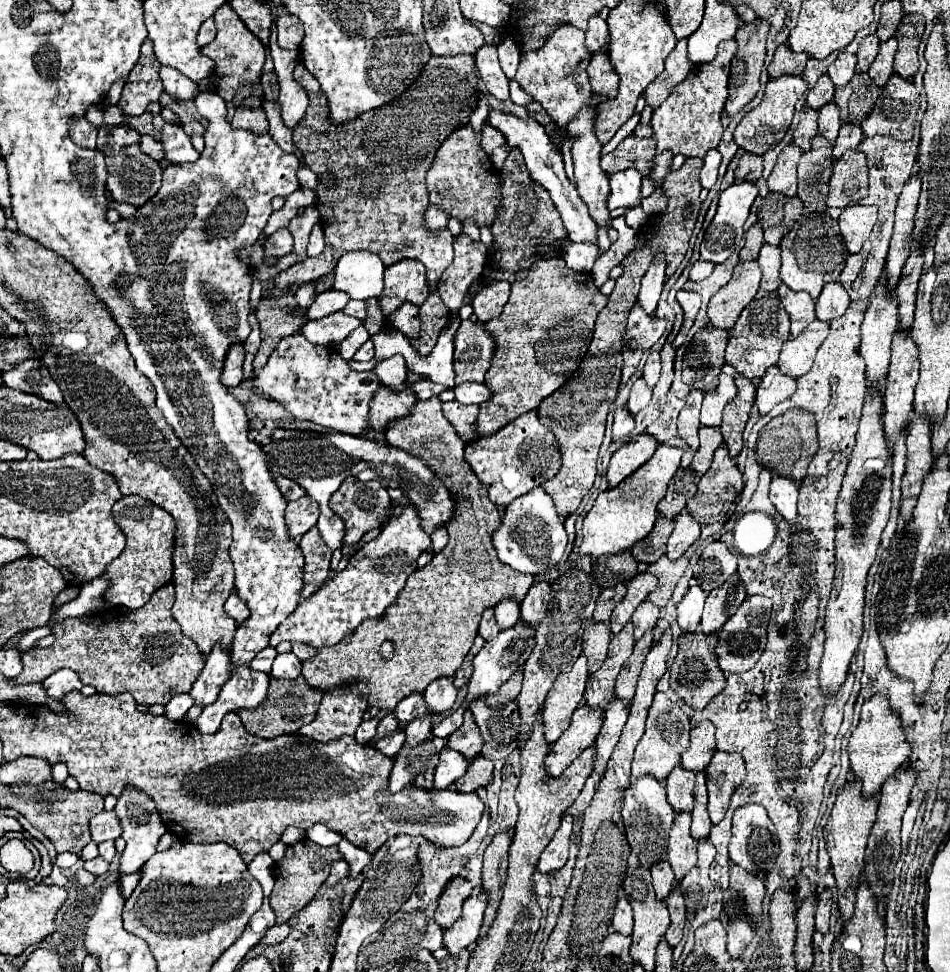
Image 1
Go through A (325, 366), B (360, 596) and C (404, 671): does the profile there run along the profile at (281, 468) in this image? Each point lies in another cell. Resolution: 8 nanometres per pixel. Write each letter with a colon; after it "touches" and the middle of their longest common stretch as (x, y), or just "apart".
A: touches (349, 433)
B: touches (420, 518)
C: touches (433, 474)

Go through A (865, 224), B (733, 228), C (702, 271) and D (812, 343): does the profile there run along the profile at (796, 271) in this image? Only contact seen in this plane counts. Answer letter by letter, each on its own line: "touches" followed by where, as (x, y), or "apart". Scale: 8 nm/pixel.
A: touches (842, 236)
B: apart
C: apart
D: apart

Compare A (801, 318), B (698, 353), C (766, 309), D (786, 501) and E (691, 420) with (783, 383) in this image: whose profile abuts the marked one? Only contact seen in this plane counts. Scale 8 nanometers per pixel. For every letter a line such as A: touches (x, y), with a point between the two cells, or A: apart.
A: apart
B: apart
C: touches (766, 369)
D: apart
E: apart

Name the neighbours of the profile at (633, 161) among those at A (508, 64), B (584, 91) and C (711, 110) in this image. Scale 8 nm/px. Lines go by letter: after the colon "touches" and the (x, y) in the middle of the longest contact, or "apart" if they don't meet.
A: apart
B: apart
C: touches (655, 143)

